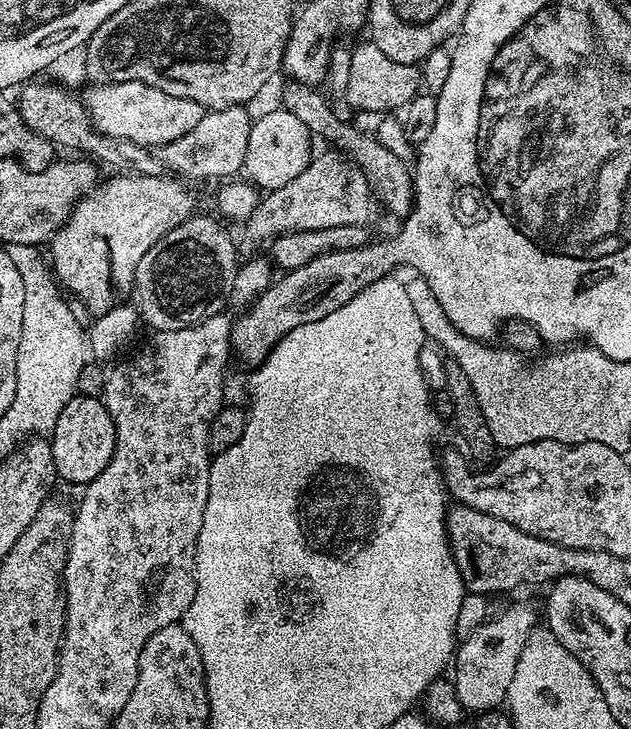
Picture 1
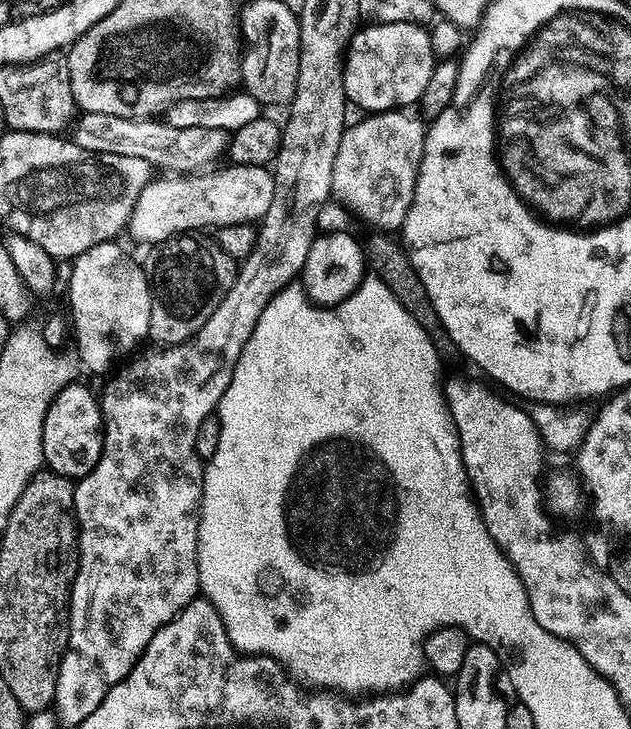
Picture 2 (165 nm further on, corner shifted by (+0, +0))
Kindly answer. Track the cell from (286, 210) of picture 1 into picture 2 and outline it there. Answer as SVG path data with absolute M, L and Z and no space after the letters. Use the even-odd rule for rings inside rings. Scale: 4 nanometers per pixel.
M408 110L374 112L360 118L364 120L357 124L349 123L334 158L332 196L384 234L395 233L395 228L396 231L403 229L416 193L426 124L419 115L411 116L410 113Z

